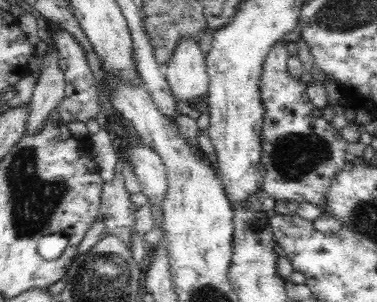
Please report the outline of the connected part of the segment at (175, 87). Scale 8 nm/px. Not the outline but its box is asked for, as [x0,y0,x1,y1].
[165,40,210,101]

